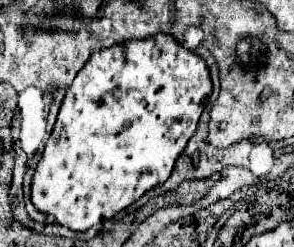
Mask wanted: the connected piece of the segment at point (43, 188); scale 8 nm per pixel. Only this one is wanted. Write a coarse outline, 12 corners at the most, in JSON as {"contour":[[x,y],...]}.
{"contour":[[158,33],[94,51],[32,203],[88,231],[170,177],[206,61]]}

